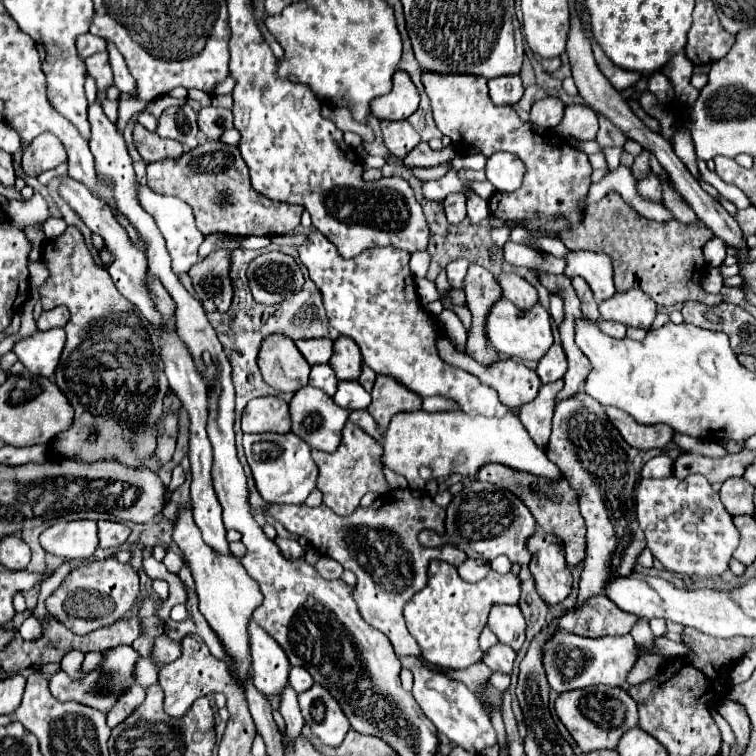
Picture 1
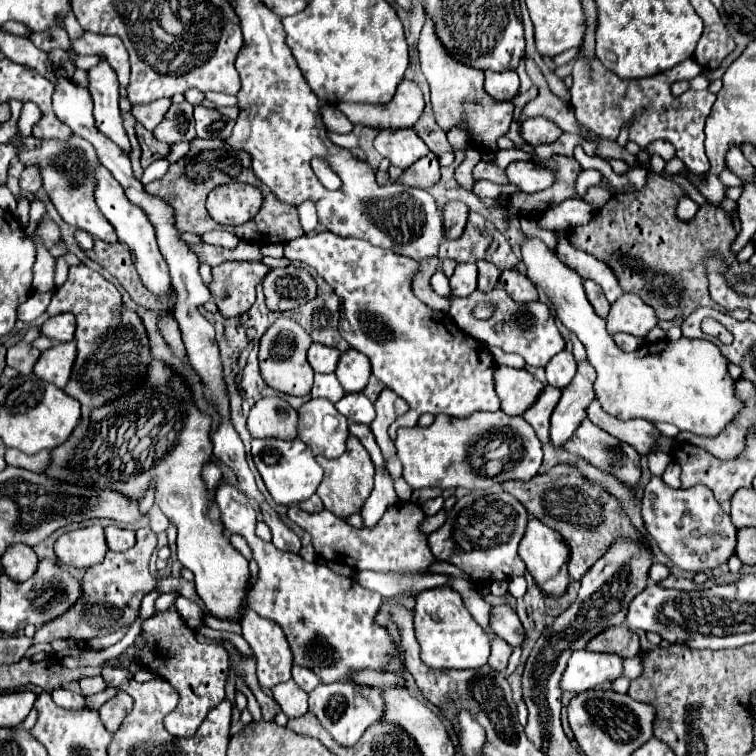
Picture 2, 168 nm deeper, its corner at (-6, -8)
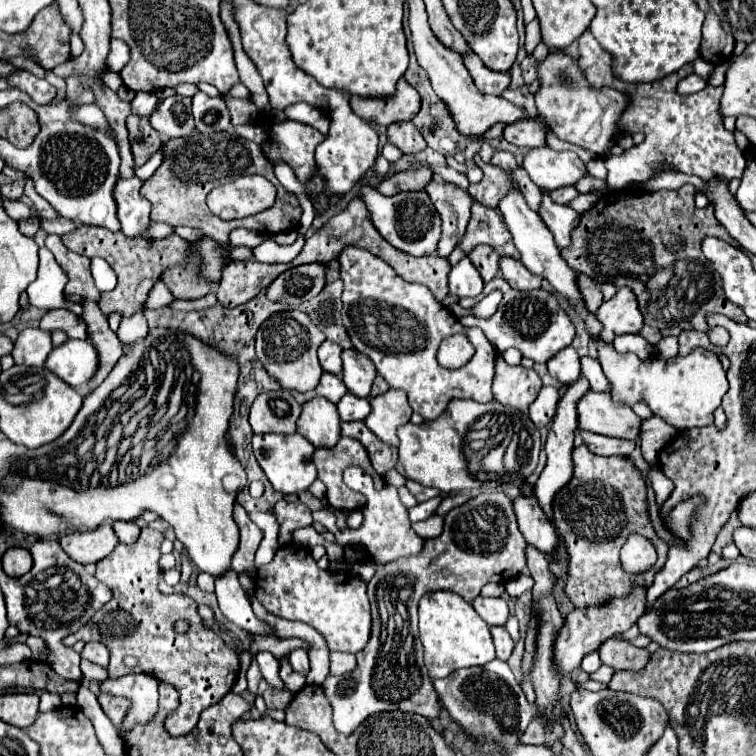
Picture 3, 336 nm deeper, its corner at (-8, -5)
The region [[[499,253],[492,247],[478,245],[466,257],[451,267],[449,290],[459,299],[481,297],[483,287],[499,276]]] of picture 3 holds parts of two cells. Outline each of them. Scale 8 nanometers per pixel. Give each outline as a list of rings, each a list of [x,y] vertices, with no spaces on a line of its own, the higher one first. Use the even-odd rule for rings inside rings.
[[[478,245],[472,252],[467,254],[478,273],[482,276],[484,283],[489,283],[494,277],[499,276],[500,255],[492,247]]]
[[[464,257],[450,269],[448,275],[449,293],[459,299],[481,297],[485,283],[476,267],[470,262],[470,258]]]

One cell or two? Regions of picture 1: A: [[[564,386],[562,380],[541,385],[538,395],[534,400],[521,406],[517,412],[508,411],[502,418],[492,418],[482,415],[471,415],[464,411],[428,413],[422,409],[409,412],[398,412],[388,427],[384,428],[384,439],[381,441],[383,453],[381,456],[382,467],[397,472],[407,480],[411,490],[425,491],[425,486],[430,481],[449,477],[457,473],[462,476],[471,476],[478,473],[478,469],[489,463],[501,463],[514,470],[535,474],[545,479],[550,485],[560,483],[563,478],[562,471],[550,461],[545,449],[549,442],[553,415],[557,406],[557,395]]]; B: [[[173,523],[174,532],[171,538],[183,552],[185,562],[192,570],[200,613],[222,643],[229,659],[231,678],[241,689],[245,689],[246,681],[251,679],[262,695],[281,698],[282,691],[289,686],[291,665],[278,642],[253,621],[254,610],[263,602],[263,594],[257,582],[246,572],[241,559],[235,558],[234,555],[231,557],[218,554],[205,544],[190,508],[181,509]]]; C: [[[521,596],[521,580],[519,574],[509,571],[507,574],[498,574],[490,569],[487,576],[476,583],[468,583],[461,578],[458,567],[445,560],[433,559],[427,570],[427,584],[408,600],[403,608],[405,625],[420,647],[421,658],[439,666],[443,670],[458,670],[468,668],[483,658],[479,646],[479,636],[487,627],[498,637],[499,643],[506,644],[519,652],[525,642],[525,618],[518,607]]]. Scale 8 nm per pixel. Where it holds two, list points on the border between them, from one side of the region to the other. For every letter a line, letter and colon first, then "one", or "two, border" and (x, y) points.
A: two, border (516, 412), (529, 437), (544, 449)
B: two, border (252, 621), (248, 624), (251, 678)
C: two, border (516, 605), (496, 604), (488, 613), (486, 619), (487, 626)

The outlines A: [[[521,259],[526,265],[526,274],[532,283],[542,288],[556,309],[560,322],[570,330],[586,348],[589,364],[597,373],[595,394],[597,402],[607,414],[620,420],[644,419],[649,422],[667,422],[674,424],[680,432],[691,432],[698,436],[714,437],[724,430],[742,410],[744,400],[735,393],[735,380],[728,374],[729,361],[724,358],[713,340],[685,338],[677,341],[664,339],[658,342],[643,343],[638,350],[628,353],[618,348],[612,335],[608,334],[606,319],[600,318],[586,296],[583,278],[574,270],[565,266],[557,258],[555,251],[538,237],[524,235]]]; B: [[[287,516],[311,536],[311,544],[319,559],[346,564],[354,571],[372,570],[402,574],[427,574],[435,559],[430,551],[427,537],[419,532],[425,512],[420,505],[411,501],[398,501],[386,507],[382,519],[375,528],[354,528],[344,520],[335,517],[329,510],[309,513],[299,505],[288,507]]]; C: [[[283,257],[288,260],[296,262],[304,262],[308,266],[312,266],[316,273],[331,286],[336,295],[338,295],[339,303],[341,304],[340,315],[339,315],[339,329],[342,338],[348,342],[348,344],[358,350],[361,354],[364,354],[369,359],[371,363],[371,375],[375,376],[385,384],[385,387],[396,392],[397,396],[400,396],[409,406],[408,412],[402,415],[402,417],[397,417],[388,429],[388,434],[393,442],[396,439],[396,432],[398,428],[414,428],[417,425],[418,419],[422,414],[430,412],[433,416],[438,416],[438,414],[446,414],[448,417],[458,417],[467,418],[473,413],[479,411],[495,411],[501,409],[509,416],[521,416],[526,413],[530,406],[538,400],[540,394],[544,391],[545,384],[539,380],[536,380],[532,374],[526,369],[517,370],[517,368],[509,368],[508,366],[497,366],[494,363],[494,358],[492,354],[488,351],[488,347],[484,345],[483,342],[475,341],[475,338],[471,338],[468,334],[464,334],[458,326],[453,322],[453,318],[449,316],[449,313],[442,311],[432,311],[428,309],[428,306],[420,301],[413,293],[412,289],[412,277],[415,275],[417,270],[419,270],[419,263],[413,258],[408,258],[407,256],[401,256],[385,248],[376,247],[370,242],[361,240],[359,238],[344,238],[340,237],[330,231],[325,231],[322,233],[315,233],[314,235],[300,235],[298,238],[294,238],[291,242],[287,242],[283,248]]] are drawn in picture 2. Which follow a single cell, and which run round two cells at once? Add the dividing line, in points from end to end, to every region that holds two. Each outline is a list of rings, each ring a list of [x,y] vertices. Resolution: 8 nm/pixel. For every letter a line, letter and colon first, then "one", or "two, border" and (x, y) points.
A: one
B: one
C: two, border (495, 365), (494, 391), (499, 400), (500, 408)

